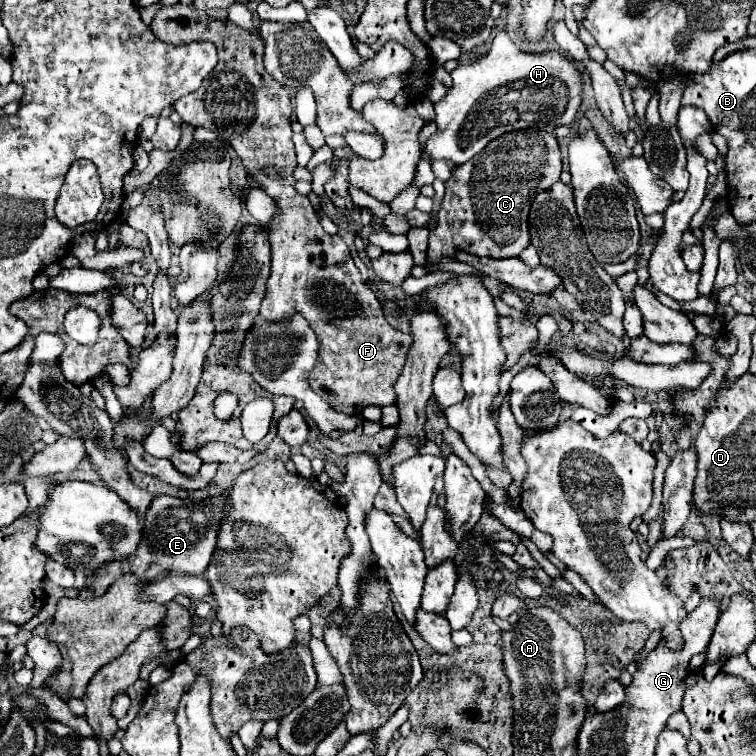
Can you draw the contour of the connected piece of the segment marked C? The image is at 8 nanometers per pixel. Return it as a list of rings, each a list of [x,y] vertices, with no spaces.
[[[518,130],[508,132],[496,140],[492,140],[480,154],[476,154],[470,162],[460,164],[452,178],[446,182],[446,196],[442,202],[442,210],[438,214],[438,226],[430,232],[428,258],[426,258],[426,274],[428,266],[438,262],[440,258],[456,258],[458,250],[464,250],[474,256],[488,258],[516,258],[530,244],[530,228],[528,228],[528,212],[534,198],[560,180],[562,162],[560,162],[560,146],[554,134],[546,130]]]

